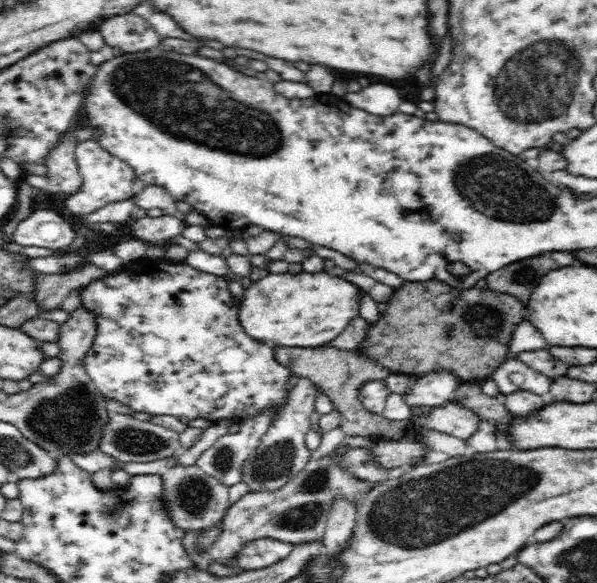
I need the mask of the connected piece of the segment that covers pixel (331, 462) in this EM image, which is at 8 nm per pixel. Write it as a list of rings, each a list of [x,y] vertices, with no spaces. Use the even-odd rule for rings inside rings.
[[[341,443],[328,454],[319,458],[312,458],[307,467],[299,475],[295,475],[291,482],[283,485],[283,489],[273,493],[247,493],[228,509],[224,519],[224,532],[211,545],[209,554],[224,565],[230,562],[245,541],[256,540],[262,537],[273,538],[290,544],[298,544],[323,538],[327,519],[331,515],[331,507],[337,499],[348,501],[357,508],[377,483],[368,488],[359,488],[364,479],[353,474],[347,466],[343,466],[341,457],[347,455],[355,447]]]

